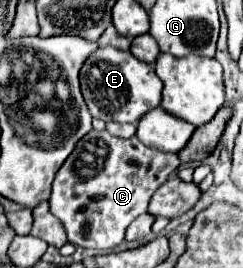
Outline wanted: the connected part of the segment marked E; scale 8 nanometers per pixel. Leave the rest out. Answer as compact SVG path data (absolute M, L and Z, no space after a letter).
M111 46L99 48L85 60L79 78L81 78L81 92L85 104L91 110L91 116L101 118L105 122L115 120L137 124L143 114L161 104L163 82L155 74L155 68L151 64L139 62L131 52L123 52Z

